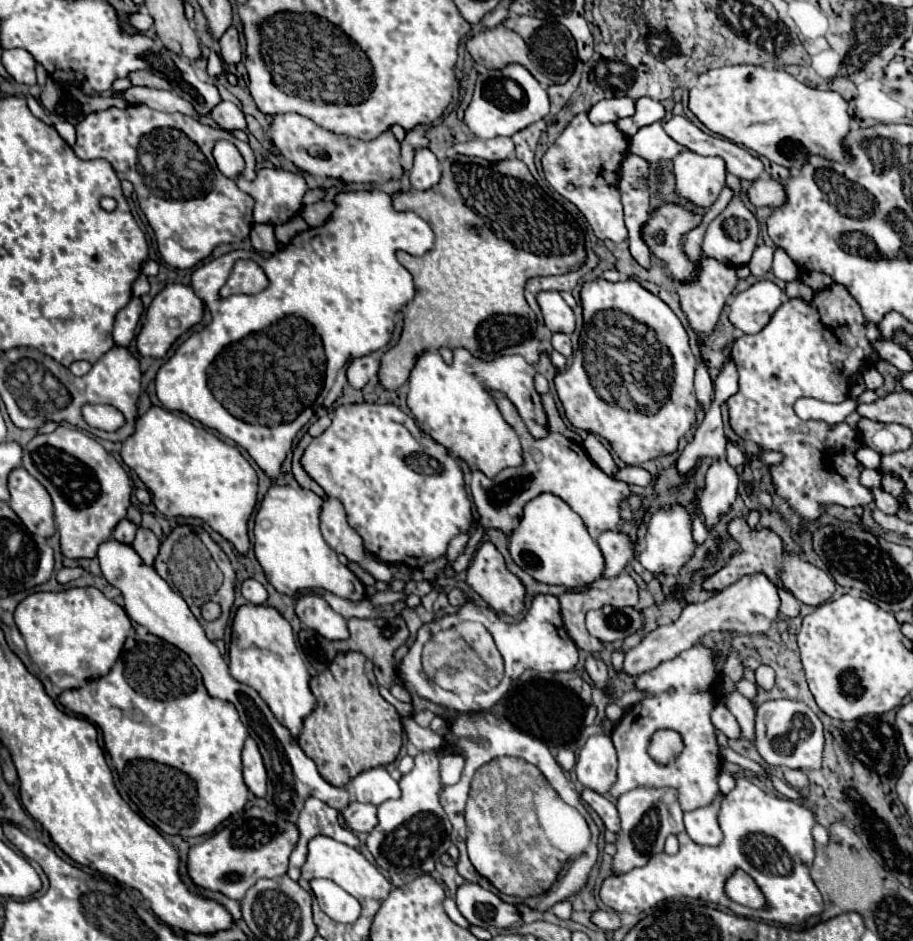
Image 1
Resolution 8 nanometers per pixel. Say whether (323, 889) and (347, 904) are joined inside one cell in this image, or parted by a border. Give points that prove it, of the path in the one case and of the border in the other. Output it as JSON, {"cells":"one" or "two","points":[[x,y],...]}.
{"cells":"one","points":[[349,903]]}

